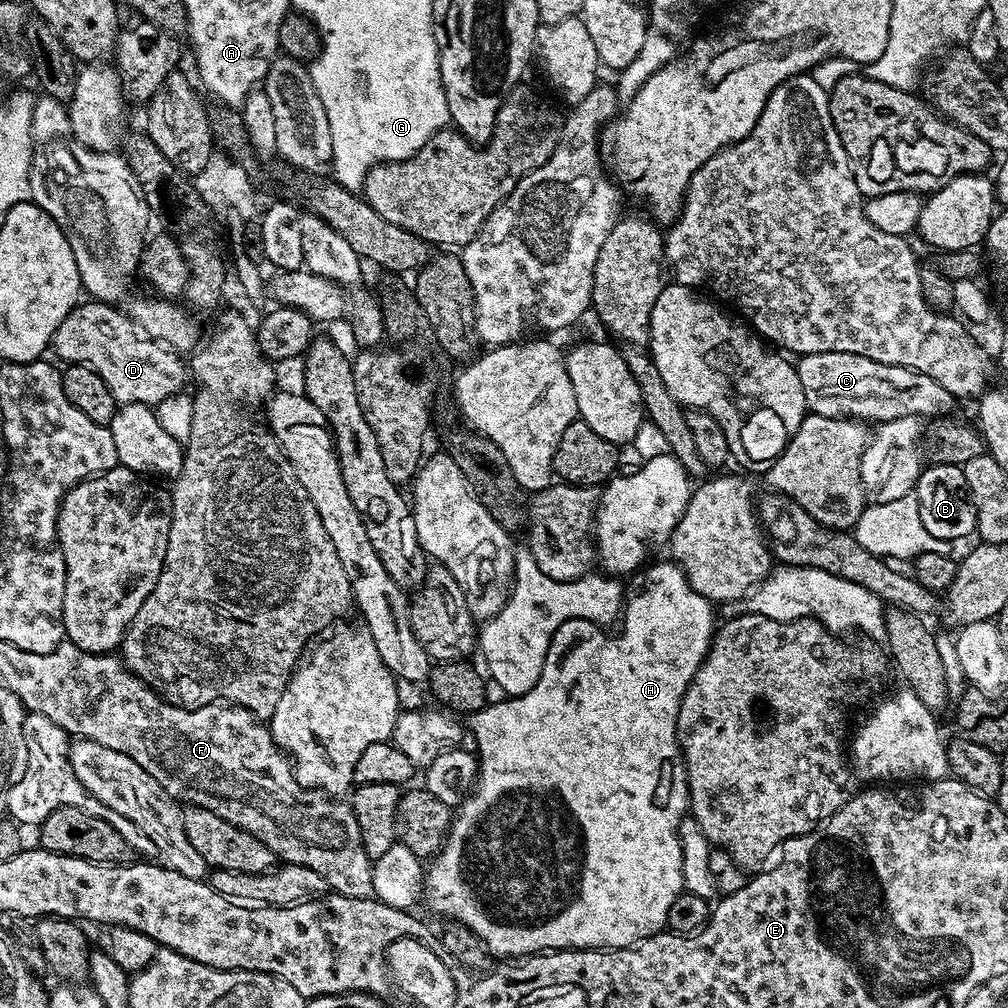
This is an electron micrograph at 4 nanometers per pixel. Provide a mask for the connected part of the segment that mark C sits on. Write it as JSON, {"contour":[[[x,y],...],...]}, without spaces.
{"contour":[[[815,352],[800,356],[795,361],[798,382],[802,382],[802,394],[806,394],[806,406],[813,416],[826,418],[851,418],[861,422],[883,422],[894,418],[918,416],[936,418],[948,414],[957,397],[938,386],[934,378],[902,366],[890,366],[845,352]]]}

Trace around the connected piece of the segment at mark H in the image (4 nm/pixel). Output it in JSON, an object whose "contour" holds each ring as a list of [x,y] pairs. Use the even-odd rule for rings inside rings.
{"contour":[[[675,562],[667,563],[649,563],[635,577],[636,589],[633,592],[631,589],[626,596],[626,619],[620,636],[604,636],[605,629],[590,620],[562,622],[562,626],[558,626],[556,634],[552,636],[542,674],[532,691],[522,698],[501,699],[500,708],[486,706],[475,713],[474,751],[480,763],[476,787],[459,804],[458,811],[452,818],[450,834],[444,838],[443,849],[431,857],[427,865],[422,876],[426,883],[422,900],[438,915],[448,916],[444,918],[451,918],[455,923],[464,924],[474,930],[476,937],[484,943],[493,957],[527,958],[553,950],[630,948],[648,936],[655,936],[667,925],[670,905],[674,902],[676,893],[684,891],[682,846],[678,837],[680,824],[686,819],[690,805],[686,799],[688,776],[684,773],[684,757],[678,754],[676,710],[678,701],[684,697],[686,685],[692,681],[692,673],[697,672],[701,660],[708,657],[708,647],[712,644],[711,636],[718,627],[718,619],[716,620],[714,613],[708,612],[708,599],[699,596],[684,578],[684,569]],[[571,840],[576,844],[584,840],[584,861],[580,864],[580,893],[570,897],[568,904],[562,905],[552,916],[552,852],[560,856],[563,852],[570,851]]]}

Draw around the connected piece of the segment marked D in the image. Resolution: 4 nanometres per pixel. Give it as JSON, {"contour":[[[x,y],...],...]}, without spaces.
{"contour":[[[89,299],[88,304],[85,302],[77,303],[76,307],[70,310],[70,314],[66,314],[66,318],[62,318],[62,322],[58,326],[58,330],[52,335],[50,345],[51,351],[56,351],[55,359],[57,361],[64,360],[68,364],[87,364],[89,368],[93,368],[98,374],[98,378],[102,378],[102,382],[106,382],[106,386],[110,388],[110,394],[114,394],[117,405],[130,403],[140,403],[154,406],[158,402],[162,402],[162,398],[170,398],[175,392],[181,391],[184,385],[184,372],[186,376],[186,364],[182,361],[181,353],[175,348],[169,348],[160,340],[150,340],[143,334],[132,332],[120,332],[126,325],[123,315],[116,313],[117,309],[111,304],[105,304],[99,300]]]}

